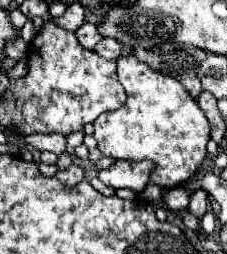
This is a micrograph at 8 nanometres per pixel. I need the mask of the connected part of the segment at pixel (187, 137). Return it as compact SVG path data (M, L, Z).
M121 56L117 60L117 74L127 92L127 102L115 112L101 114L93 122L93 138L101 154L109 158L151 160L155 164L151 182L161 188L175 188L193 178L207 156L209 122L203 110L179 80L151 70L135 56Z

